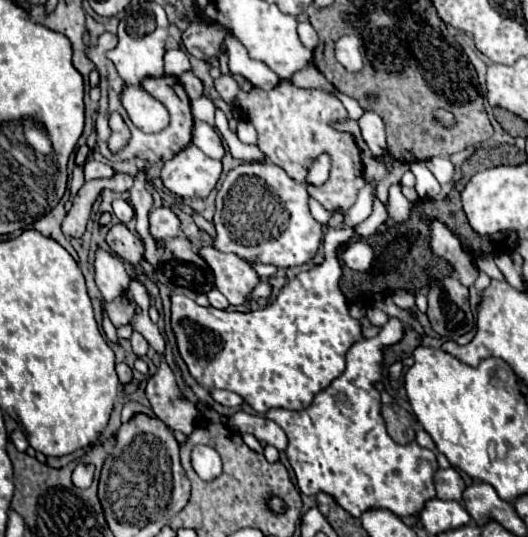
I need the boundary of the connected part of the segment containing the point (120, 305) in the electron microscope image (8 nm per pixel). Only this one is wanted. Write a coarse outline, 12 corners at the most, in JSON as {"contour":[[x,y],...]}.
{"contour":[[128,289],[106,303],[114,327],[130,323],[136,301]]}

